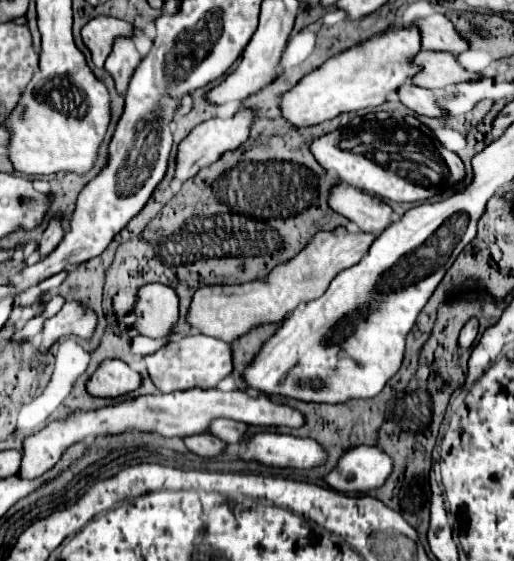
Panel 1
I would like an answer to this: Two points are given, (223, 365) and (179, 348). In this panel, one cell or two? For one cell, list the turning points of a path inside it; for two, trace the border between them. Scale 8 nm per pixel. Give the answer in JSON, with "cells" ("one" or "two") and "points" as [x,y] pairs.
{"cells":"one","points":[[202,354]]}

